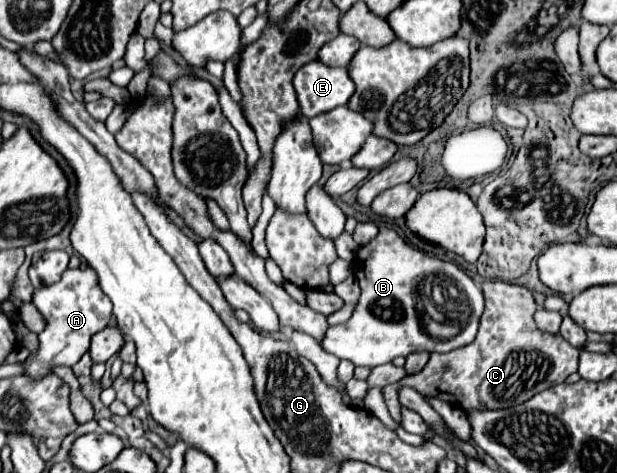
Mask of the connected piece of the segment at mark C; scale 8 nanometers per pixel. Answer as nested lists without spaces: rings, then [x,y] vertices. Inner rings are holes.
[[[489,280],[483,282],[481,290],[485,294],[485,312],[481,316],[477,338],[447,354],[431,354],[419,374],[405,376],[395,384],[385,386],[385,404],[397,424],[401,422],[399,390],[403,386],[417,390],[425,398],[433,396],[443,402],[451,402],[465,412],[501,410],[511,404],[527,402],[537,392],[563,382],[577,370],[579,350],[569,342],[563,342],[561,334],[551,336],[537,330],[533,320],[535,300],[527,288]]]

